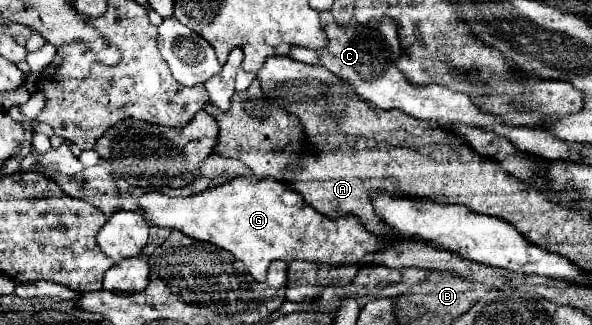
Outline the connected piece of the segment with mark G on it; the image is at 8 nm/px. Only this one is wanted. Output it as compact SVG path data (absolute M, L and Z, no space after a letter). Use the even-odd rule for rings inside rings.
M239 176L191 196L169 196L161 190L149 190L137 196L137 202L145 210L145 218L155 226L179 230L185 236L229 250L257 282L265 280L271 260L309 260L347 266L359 264L365 254L379 248L377 236L367 232L357 216L329 218L305 204L299 192L285 188L275 178L257 180Z

